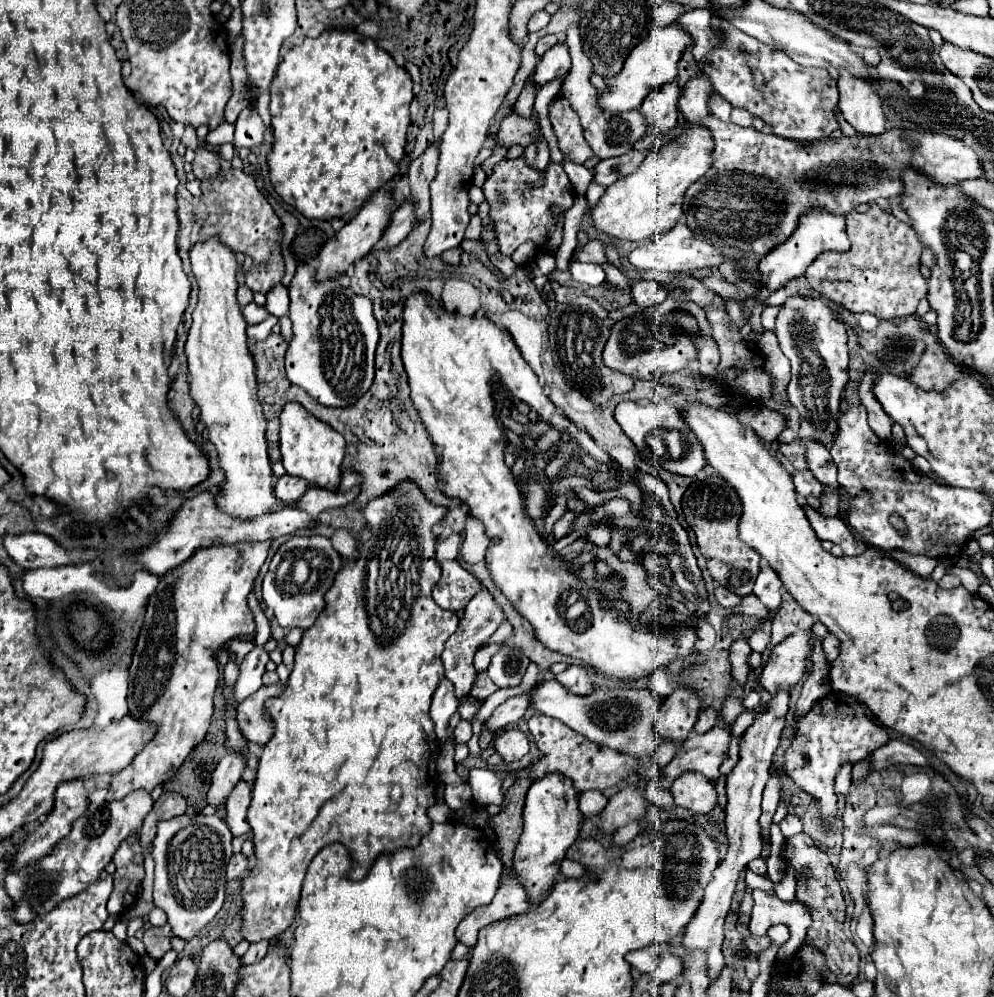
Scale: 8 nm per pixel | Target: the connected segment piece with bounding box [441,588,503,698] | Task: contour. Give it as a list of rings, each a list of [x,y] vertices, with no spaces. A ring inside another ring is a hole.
[[[483,588],[481,594],[477,594],[477,598],[473,598],[467,604],[465,616],[459,620],[457,630],[445,642],[445,650],[441,654],[441,660],[443,660],[443,666],[445,666],[445,676],[455,684],[457,698],[463,698],[465,694],[471,692],[473,682],[475,682],[475,676],[477,676],[477,672],[473,668],[473,656],[481,648],[481,644],[499,628],[501,622],[503,622],[501,606],[495,602],[495,598],[489,594],[489,590]]]

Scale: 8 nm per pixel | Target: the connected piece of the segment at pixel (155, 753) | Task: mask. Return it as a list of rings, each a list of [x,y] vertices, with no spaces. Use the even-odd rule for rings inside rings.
[[[269,542],[213,546],[199,550],[177,570],[161,576],[147,604],[145,626],[129,670],[127,694],[129,714],[159,726],[133,762],[111,778],[109,800],[121,800],[141,788],[151,792],[157,784],[171,780],[189,752],[205,740],[213,716],[213,694],[219,682],[215,654],[235,636],[255,632],[247,594],[267,558],[267,550]]]

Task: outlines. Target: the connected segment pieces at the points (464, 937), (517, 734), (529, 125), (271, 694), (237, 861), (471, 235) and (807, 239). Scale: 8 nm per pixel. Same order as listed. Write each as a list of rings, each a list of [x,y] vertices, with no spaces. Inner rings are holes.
[[[509,872],[509,874],[503,876],[493,902],[473,910],[471,914],[467,914],[463,918],[463,922],[457,926],[455,936],[465,946],[473,948],[477,944],[477,934],[483,926],[493,924],[497,920],[511,918],[515,914],[523,914],[527,910],[529,910],[529,904],[525,902],[525,892],[521,890],[517,876],[513,872]]]
[[[511,728],[493,738],[493,748],[503,756],[505,762],[515,762],[529,752],[529,740],[521,730]]]
[[[509,114],[501,122],[501,130],[497,134],[497,144],[511,148],[515,144],[527,148],[531,142],[539,140],[539,124],[535,118],[523,118],[517,114]]]
[[[279,682],[265,684],[237,706],[237,724],[247,742],[263,746],[271,738],[273,726],[271,726],[271,720],[263,716],[263,704],[267,698],[275,698],[281,692],[283,692],[283,686]]]
[[[243,852],[233,854],[231,860],[229,860],[229,864],[227,864],[227,880],[233,880],[237,876],[243,876],[243,872],[247,870],[247,866],[249,866],[247,864],[247,856]]]
[[[475,214],[475,216],[471,216],[471,222],[465,230],[465,238],[467,240],[479,240],[479,234],[481,234],[481,218],[479,218],[479,214]]]
[[[809,208],[805,214],[801,214],[799,224],[795,232],[777,248],[773,248],[767,256],[761,258],[761,278],[765,278],[765,290],[761,290],[761,300],[765,300],[777,292],[787,280],[799,278],[805,274],[809,262],[817,258],[821,252],[833,250],[833,252],[847,252],[851,248],[851,242],[845,234],[845,216],[843,214],[831,214],[825,208]]]

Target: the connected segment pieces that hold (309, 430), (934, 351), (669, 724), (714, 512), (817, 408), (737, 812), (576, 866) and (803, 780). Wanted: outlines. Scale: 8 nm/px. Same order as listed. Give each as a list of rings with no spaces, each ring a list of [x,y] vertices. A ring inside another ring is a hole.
[[[295,402],[283,408],[281,412],[281,460],[289,476],[305,478],[309,484],[337,490],[341,482],[341,462],[345,456],[345,438],[337,434],[331,426],[317,422],[303,406]]]
[[[933,342],[927,346],[919,366],[909,376],[909,380],[913,380],[923,390],[945,390],[945,386],[955,382],[961,374],[961,366],[949,358],[939,342]]]
[[[677,688],[671,694],[671,698],[667,698],[661,704],[659,722],[655,724],[655,734],[659,742],[661,740],[685,742],[697,722],[699,708],[701,708],[699,694],[685,688]]]
[[[719,474],[695,480],[683,496],[683,512],[687,524],[697,534],[697,546],[701,554],[709,560],[709,568],[715,570],[721,584],[727,590],[733,590],[735,594],[751,594],[755,578],[759,574],[761,556],[739,538],[737,524],[741,518],[741,498],[735,492],[735,488],[729,482],[725,482]]]
[[[793,296],[787,298],[777,316],[775,334],[783,354],[791,362],[791,382],[787,386],[787,396],[799,412],[799,438],[815,440],[825,448],[831,448],[839,430],[839,404],[849,382],[845,324],[837,320],[823,300],[815,300],[811,296]]]
[[[777,690],[777,694],[769,700],[769,708],[765,714],[757,716],[753,724],[743,732],[739,742],[739,762],[727,776],[727,808],[725,808],[725,830],[729,840],[727,856],[719,862],[719,866],[713,870],[713,880],[705,886],[701,904],[695,912],[695,916],[689,920],[683,932],[683,946],[687,950],[701,950],[707,954],[709,960],[709,976],[715,980],[723,970],[723,922],[731,906],[731,896],[735,892],[737,878],[741,870],[745,870],[747,862],[755,860],[763,852],[763,838],[759,828],[759,816],[761,816],[761,794],[769,780],[769,768],[773,762],[773,754],[779,746],[779,738],[785,726],[785,716],[789,712],[789,690]]]
[[[567,858],[567,860],[561,864],[561,874],[567,876],[567,878],[583,878],[585,866],[579,864],[579,862],[575,862],[575,860],[569,860],[569,858]]]
[[[831,692],[827,698],[821,698],[819,702],[815,702],[815,706],[809,710],[809,714],[805,714],[799,720],[799,728],[793,736],[793,744],[789,746],[789,750],[785,752],[785,774],[793,778],[793,782],[803,788],[805,792],[809,792],[821,810],[821,818],[823,818],[823,828],[831,830],[831,820],[837,816],[837,794],[835,794],[835,774],[839,772],[839,768],[845,762],[859,762],[863,758],[867,758],[871,752],[875,752],[877,748],[885,746],[889,742],[889,734],[883,726],[875,724],[863,710],[863,706],[859,702],[855,702],[853,698],[845,696],[845,694],[835,694]]]

